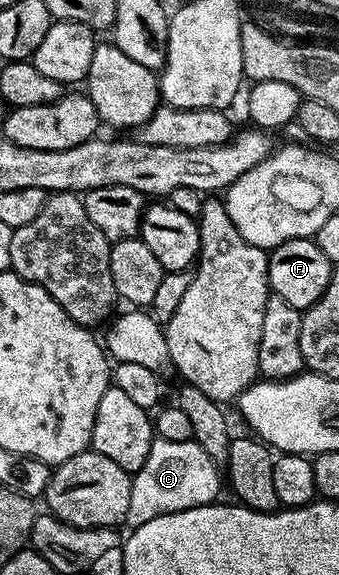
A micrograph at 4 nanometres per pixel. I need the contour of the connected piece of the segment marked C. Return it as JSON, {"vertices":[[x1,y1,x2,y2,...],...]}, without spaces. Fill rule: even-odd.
{"vertices":[[156,438,148,450,148,458,144,458,144,466,133,473,132,499,128,501,126,524,135,529,164,514,176,514,180,510,213,504,219,499,218,491,221,488,224,488,224,480,219,465,214,464,208,454,204,454,194,439,188,442,168,442]]}

